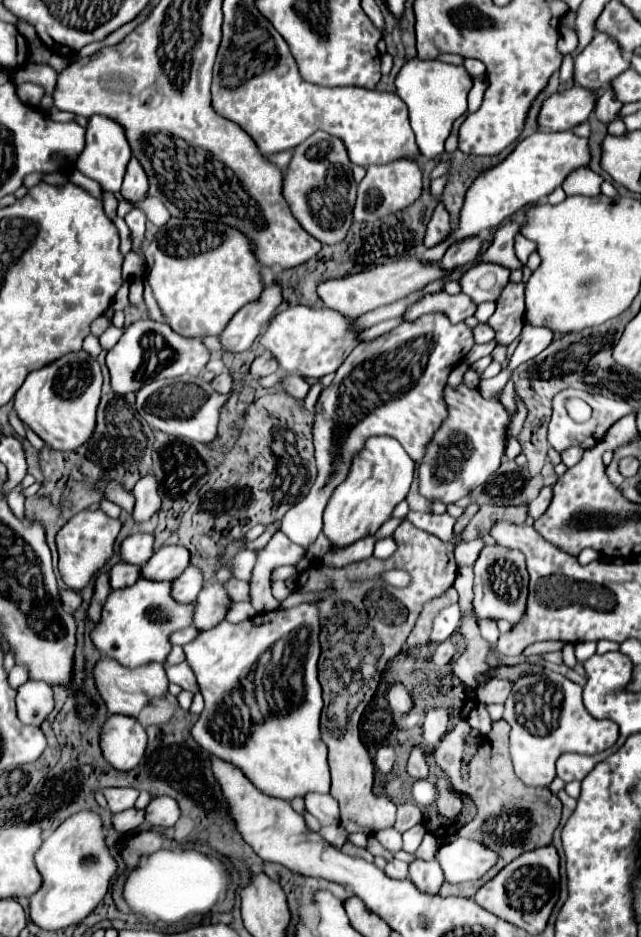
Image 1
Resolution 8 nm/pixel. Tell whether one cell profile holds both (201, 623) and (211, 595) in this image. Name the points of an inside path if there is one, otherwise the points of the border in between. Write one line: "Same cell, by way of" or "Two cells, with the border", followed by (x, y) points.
Same cell, by way of (209, 609)

